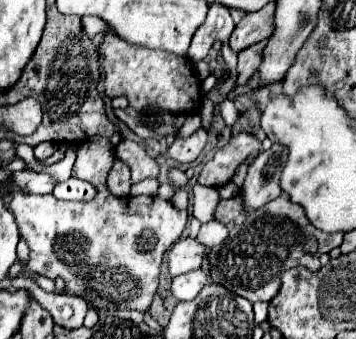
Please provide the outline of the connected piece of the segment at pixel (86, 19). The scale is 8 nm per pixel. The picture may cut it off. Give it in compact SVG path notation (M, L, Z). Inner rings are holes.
M83 16L81 18L81 26L83 26L83 32L89 38L95 38L97 34L101 34L107 28L107 24L101 18L95 18L95 16Z

